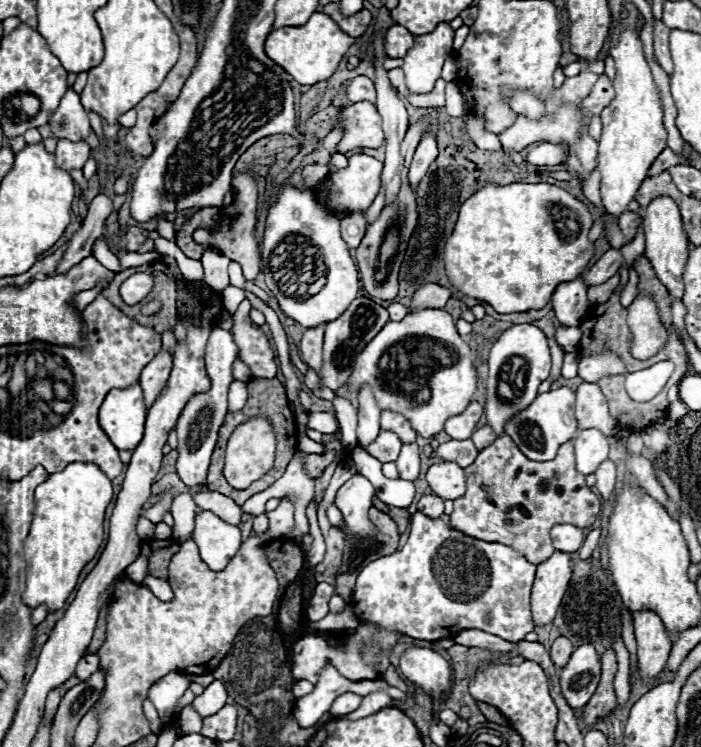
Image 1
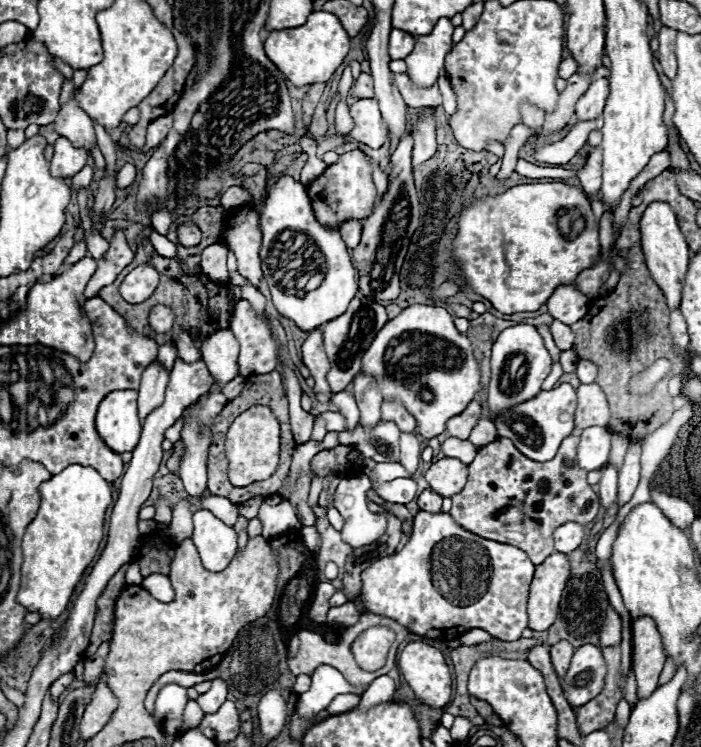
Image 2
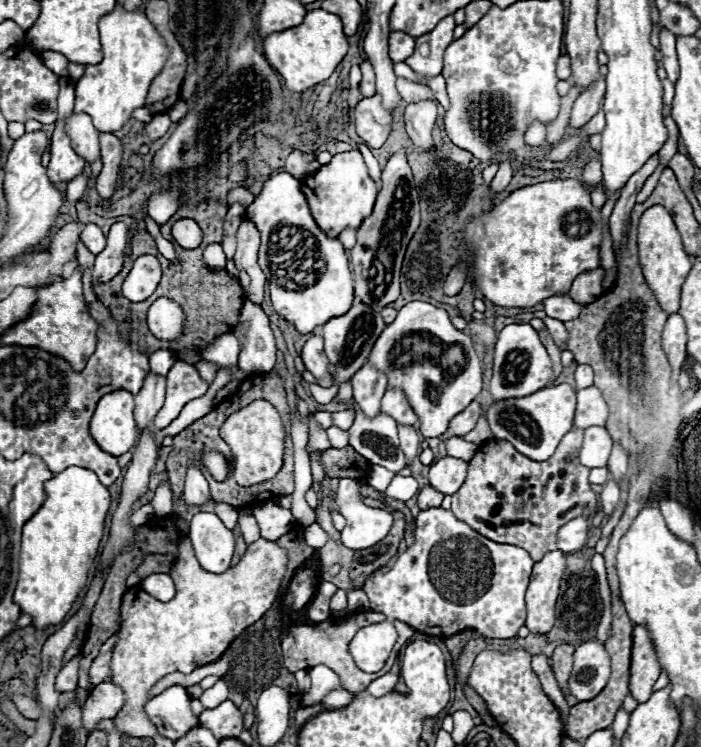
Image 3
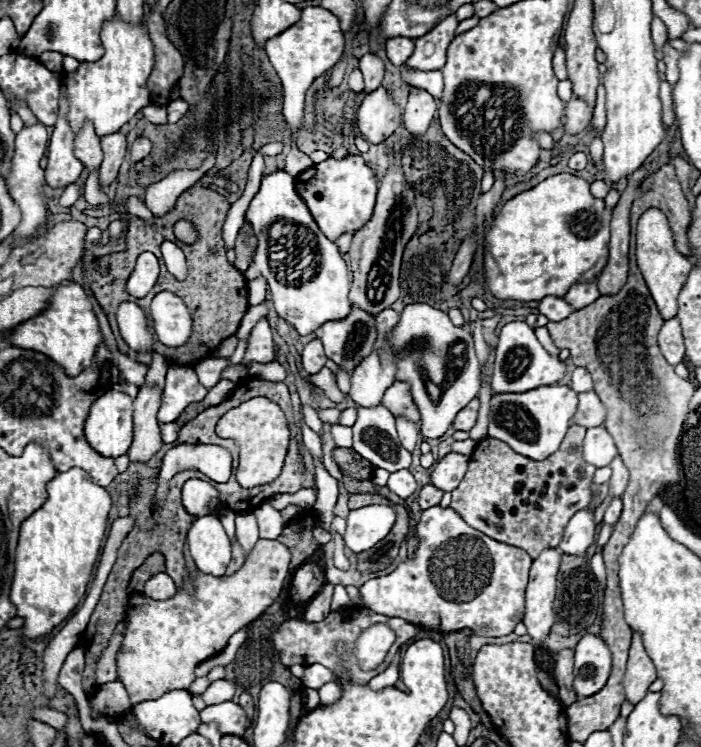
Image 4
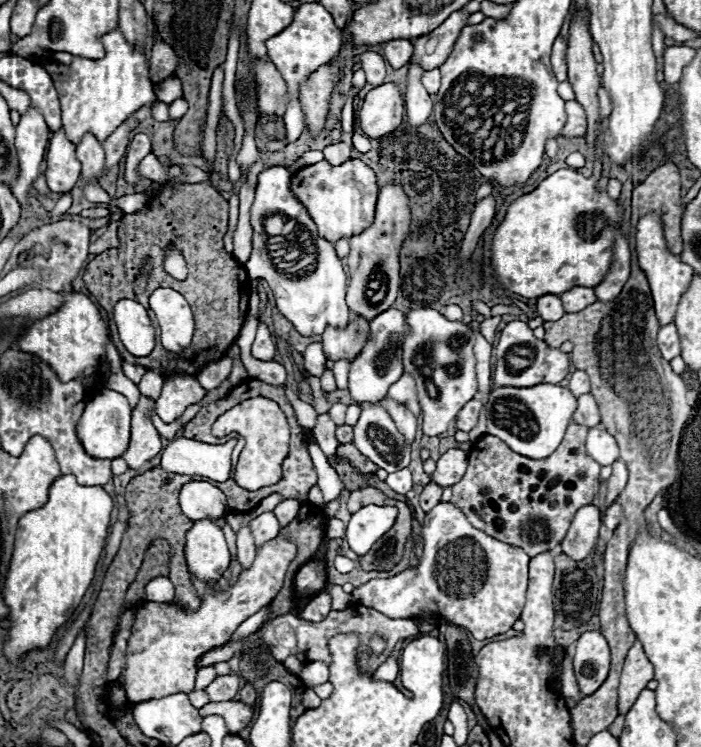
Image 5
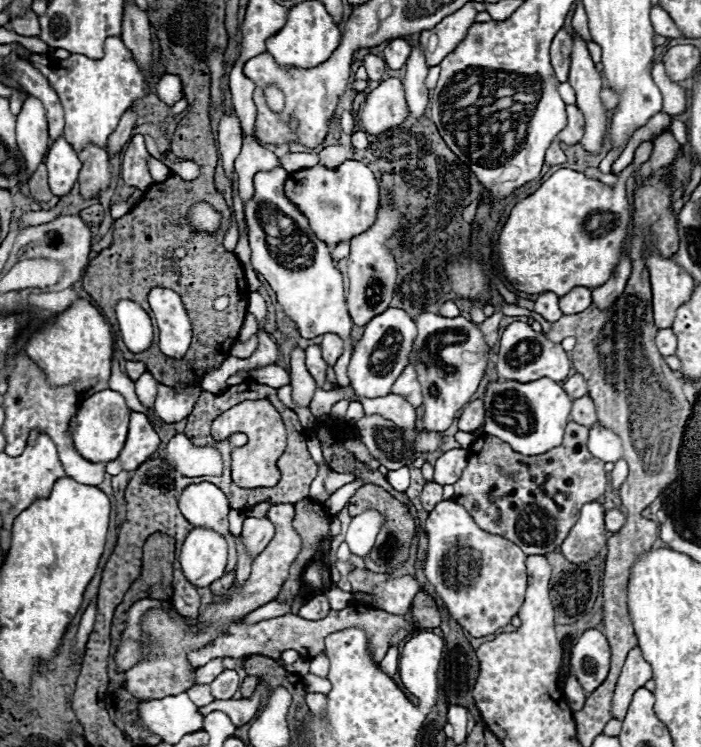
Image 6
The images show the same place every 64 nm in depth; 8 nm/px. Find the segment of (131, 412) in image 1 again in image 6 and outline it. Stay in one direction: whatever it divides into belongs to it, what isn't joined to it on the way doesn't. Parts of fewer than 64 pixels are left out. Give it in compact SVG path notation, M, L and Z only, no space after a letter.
M102 390L86 398L78 410L78 414L70 422L70 436L76 450L90 462L108 462L116 460L122 452L128 436L128 416L130 408L126 406L124 398L114 390Z

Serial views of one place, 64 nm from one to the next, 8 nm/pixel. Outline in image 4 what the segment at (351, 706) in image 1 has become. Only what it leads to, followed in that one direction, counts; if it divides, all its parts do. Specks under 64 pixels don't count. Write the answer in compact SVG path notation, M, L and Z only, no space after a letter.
M330 682L330 684L324 684L318 690L318 694L320 694L320 702L322 704L334 704L334 702L338 702L342 698L342 688L338 684Z

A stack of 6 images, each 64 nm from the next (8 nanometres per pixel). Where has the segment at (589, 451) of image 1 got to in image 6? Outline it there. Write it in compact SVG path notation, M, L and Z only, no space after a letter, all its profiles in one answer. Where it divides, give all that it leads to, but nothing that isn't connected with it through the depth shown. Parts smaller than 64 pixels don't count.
M600 424L590 428L588 450L594 458L602 462L616 462L618 458L622 458L622 446L618 436Z

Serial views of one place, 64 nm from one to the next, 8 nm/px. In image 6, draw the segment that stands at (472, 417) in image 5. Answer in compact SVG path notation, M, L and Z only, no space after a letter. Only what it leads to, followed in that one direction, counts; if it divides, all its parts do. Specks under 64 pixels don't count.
M472 400L464 406L460 418L458 418L458 428L464 432L474 432L484 424L484 404L482 400Z

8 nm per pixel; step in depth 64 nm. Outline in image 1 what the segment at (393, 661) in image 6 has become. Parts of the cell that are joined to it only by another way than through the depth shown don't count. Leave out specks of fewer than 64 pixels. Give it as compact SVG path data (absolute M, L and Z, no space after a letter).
M382 692L368 694L368 696L362 698L362 706L358 710L354 710L352 714L346 714L346 716L332 716L331 719L346 718L346 720L360 720L360 718L366 718L370 714L380 712L382 708L388 708L390 704L392 704L392 700L386 694L382 694Z

